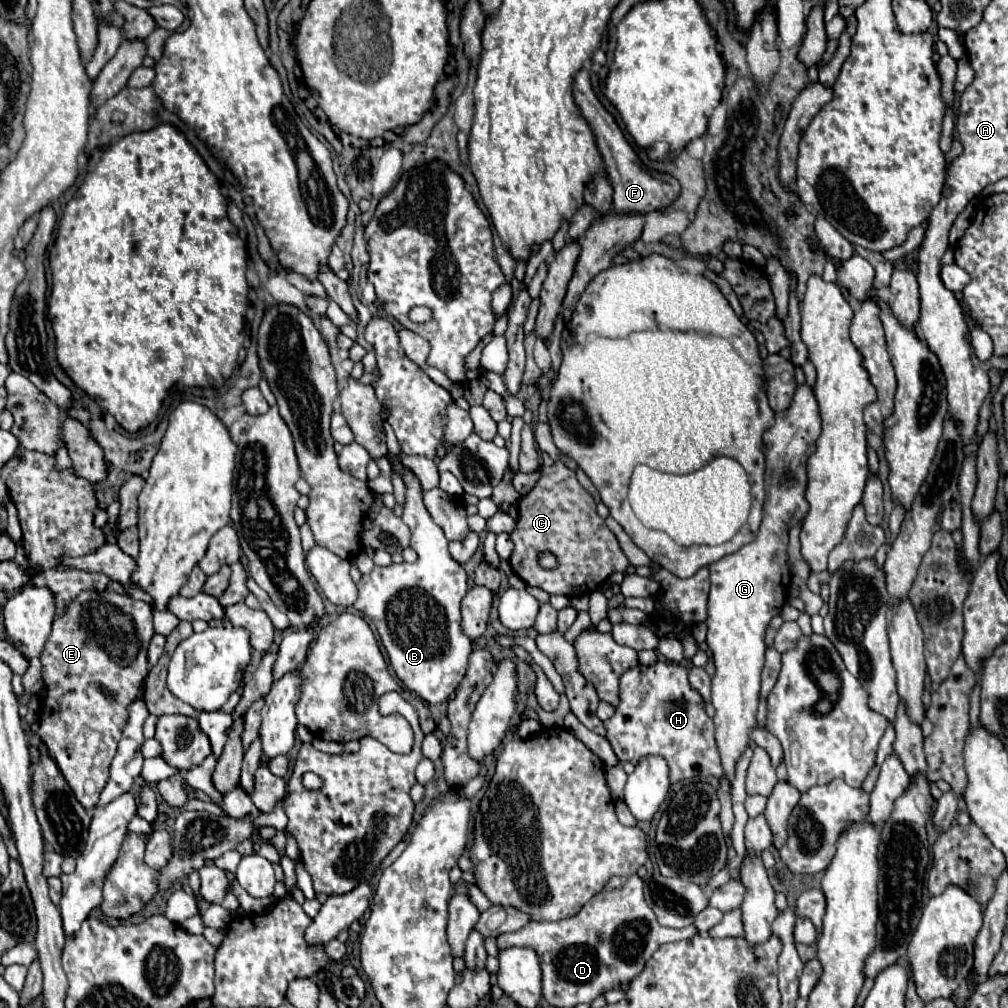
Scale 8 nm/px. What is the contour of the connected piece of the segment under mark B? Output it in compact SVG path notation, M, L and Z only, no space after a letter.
M402 455L394 457L400 463L400 477L406 485L406 501L402 521L412 531L412 549L418 553L414 563L374 567L358 581L358 599L354 607L372 623L386 647L390 665L398 679L430 705L446 703L466 675L472 641L460 631L460 601L468 593L468 577L460 563L448 553L448 539L432 521L422 495L424 489L414 471L402 465Z

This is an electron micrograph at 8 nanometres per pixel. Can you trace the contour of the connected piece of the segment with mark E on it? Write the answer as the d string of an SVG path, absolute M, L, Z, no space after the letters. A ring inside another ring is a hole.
M82 591L66 613L56 617L52 633L48 635L40 661L44 683L44 707L40 715L38 735L48 745L50 757L60 767L64 779L74 791L76 799L92 809L106 783L110 761L116 755L122 729L128 723L128 707L144 695L144 681L148 675L148 643L152 639L152 607L144 601L134 601L116 591Z

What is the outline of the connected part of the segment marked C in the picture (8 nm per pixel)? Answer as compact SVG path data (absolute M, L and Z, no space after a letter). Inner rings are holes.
M560 461L550 467L542 465L538 471L542 475L532 491L520 497L520 515L514 531L510 533L514 543L514 551L510 555L512 571L526 585L540 587L550 595L576 597L584 595L584 587L588 595L602 587L610 573L624 573L630 563L622 553L616 535L596 513L594 497L578 483L576 473ZM544 549L558 557L558 567L554 571L544 571L536 561L536 555Z

